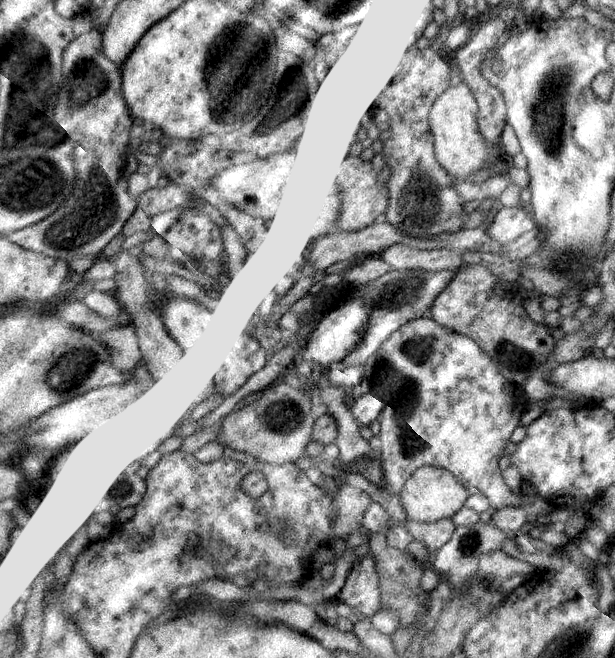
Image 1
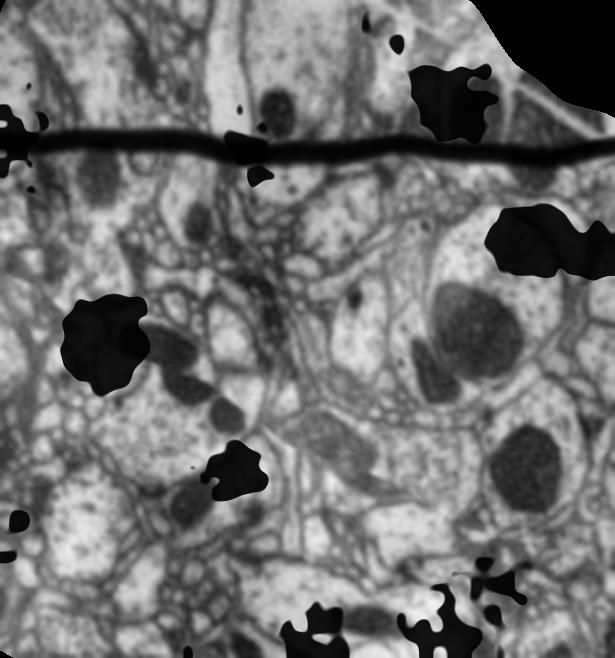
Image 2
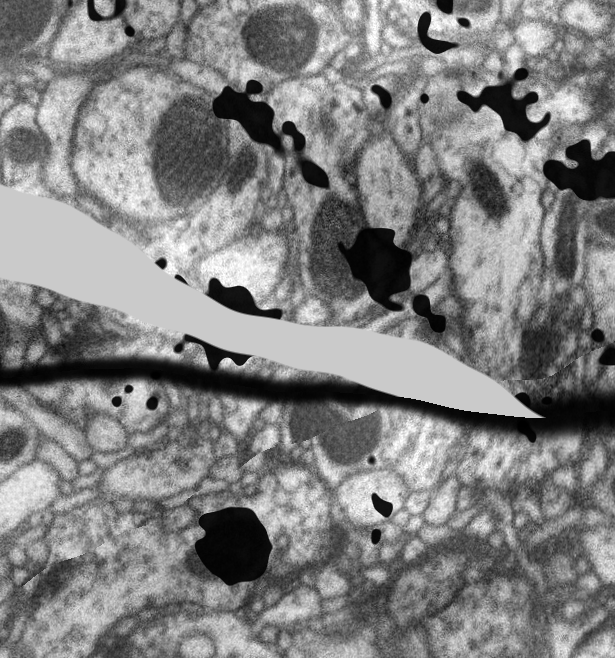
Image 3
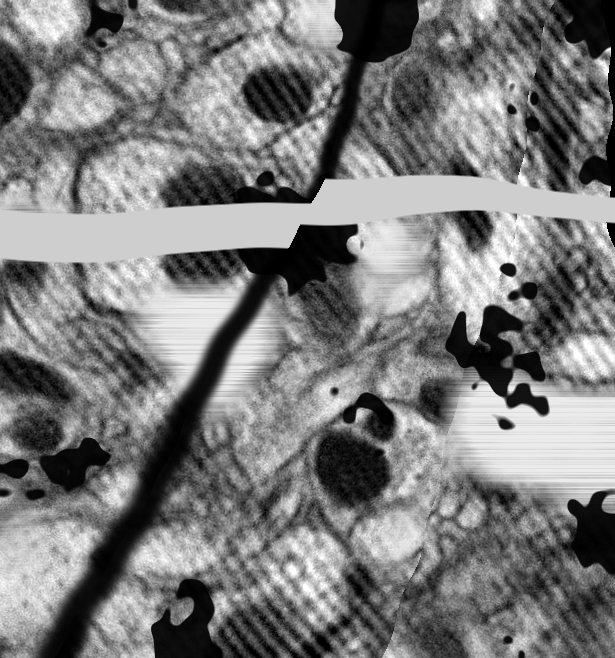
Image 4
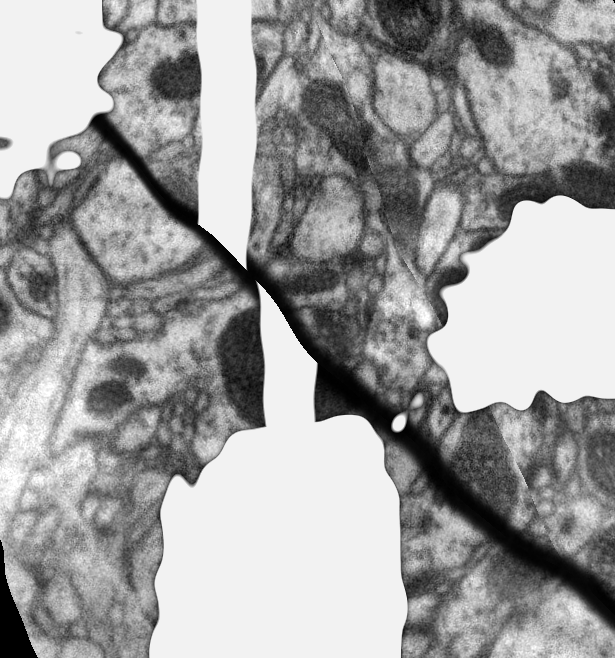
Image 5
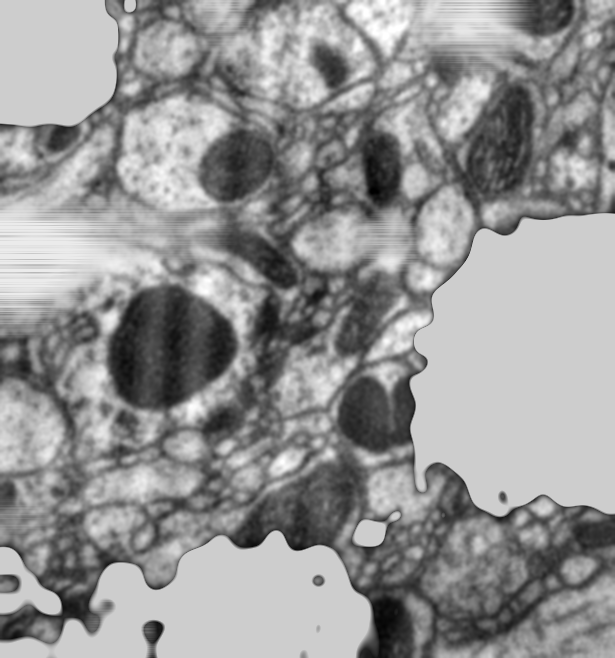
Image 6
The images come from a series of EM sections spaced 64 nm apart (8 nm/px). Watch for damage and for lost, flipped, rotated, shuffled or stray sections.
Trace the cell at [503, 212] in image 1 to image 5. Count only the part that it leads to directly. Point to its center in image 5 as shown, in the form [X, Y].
[430, 147]

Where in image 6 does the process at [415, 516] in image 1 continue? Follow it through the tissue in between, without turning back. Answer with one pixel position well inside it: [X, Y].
[410, 492]

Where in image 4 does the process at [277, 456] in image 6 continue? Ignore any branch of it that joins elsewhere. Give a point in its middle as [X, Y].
[286, 509]

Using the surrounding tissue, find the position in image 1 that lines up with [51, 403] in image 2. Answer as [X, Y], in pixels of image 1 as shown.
[493, 545]

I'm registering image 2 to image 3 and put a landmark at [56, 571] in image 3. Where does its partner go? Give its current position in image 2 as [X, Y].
[150, 76]

